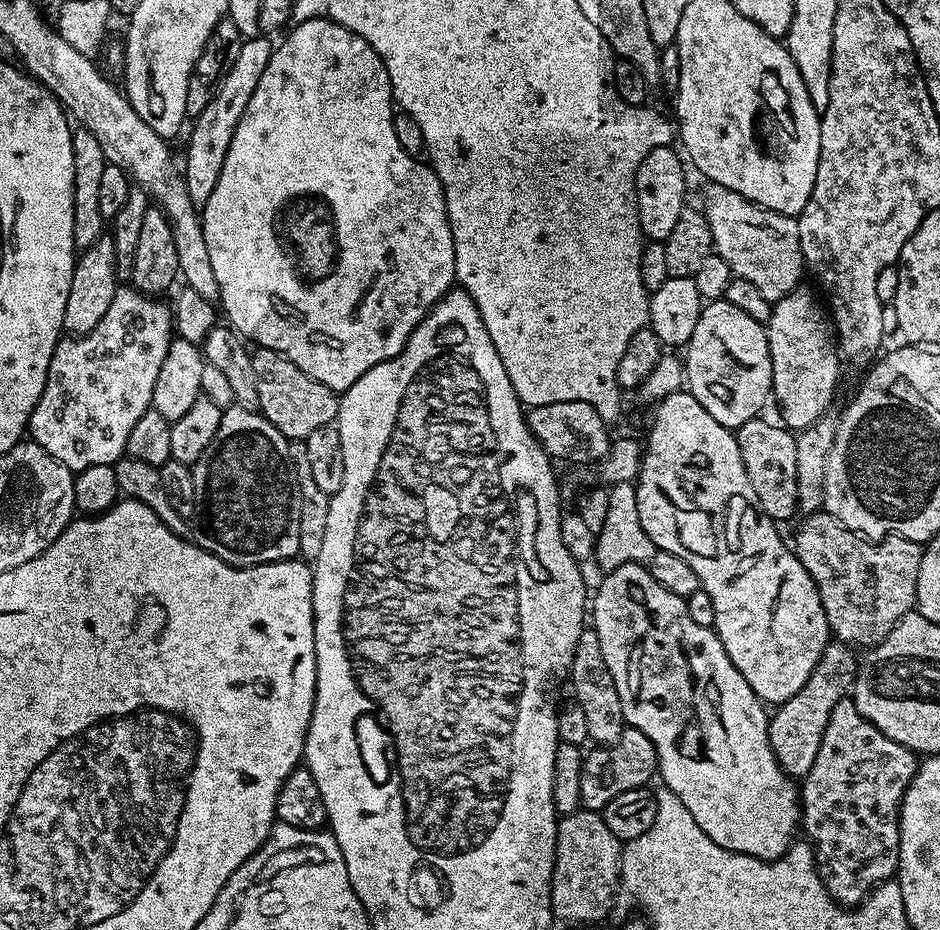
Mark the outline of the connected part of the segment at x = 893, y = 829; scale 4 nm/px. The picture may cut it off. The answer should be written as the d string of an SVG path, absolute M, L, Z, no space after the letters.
M845 698L834 706L830 714L830 722L826 722L826 730L822 734L822 746L818 750L818 758L814 758L814 766L802 778L798 788L798 799L800 801L800 823L802 832L806 835L807 843L812 845L816 854L816 868L820 871L820 881L826 886L826 890L832 895L832 899L841 906L856 906L868 895L872 889L877 888L885 880L893 879L897 875L900 866L900 802L903 800L910 782L914 778L918 767L917 753L910 751L906 746L886 738L878 726L874 726L862 714L858 714L858 706L850 699Z

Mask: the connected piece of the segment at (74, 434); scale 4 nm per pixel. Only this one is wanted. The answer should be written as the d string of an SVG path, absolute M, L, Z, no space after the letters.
M131 286L117 287L114 302L110 302L110 310L106 310L102 322L98 322L98 326L94 326L94 330L90 330L85 336L61 339L60 343L56 345L54 354L50 358L50 370L46 378L46 386L42 390L42 398L38 398L32 411L32 417L28 419L27 435L38 446L42 446L42 450L46 450L46 454L50 454L55 460L65 464L72 469L73 473L81 472L83 468L90 466L115 465L116 461L125 455L124 447L126 438L130 438L130 430L134 430L138 418L142 418L142 414L146 414L151 409L154 382L158 382L158 370L162 370L162 358L166 358L166 350L170 350L170 342L174 338L172 310L167 303L163 304L162 301L163 299L160 298L146 296Z

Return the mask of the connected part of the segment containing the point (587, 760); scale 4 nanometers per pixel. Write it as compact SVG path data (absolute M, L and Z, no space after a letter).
M625 727L618 742L603 746L592 746L587 749L582 766L582 794L580 803L587 811L603 813L606 802L626 794L626 790L645 787L651 776L657 775L656 747L642 730Z

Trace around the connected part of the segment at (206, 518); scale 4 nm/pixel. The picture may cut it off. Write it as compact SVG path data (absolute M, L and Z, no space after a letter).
M233 403L231 407L226 407L221 411L218 422L218 434L214 434L214 442L202 450L202 458L198 458L192 465L194 474L194 494L196 495L196 515L195 519L200 520L200 533L194 536L194 543L200 548L205 548L210 554L222 558L235 568L249 568L255 564L269 564L275 560L291 560L298 553L298 514L300 513L300 483L296 480L296 467L292 461L291 443L270 422L265 416L261 416L254 408L243 408L238 403Z

